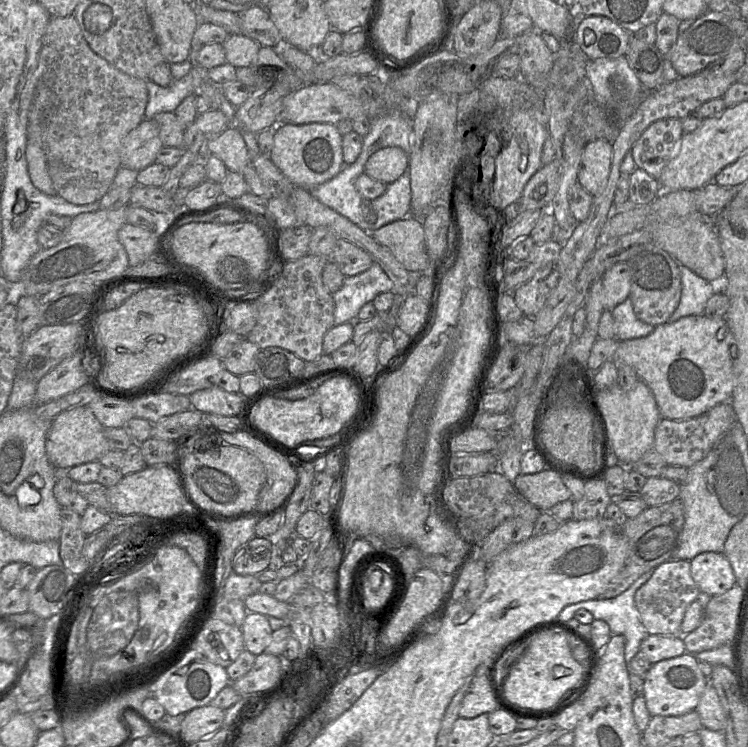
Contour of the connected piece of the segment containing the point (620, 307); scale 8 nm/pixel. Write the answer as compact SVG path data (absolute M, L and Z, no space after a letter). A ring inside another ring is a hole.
M627 297L611 311L616 339L629 340L649 335L655 326L639 320L633 310L632 302Z

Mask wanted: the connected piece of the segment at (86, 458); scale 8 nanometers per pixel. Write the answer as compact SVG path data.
M87 404L61 412L51 422L51 427L46 435L45 449L48 460L58 472L67 472L74 466L99 461L111 450L104 430L104 426Z

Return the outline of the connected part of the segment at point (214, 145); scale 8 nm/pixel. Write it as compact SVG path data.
M228 127L216 136L208 136L207 145L209 153L221 159L230 171L242 174L244 168L251 164L251 153L246 146L242 131L237 127Z

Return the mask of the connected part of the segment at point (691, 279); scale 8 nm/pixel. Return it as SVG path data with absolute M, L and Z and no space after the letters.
M680 265L680 273L680 301L667 322L675 322L684 316L703 314L707 300L719 291L718 283L701 278L684 265Z

